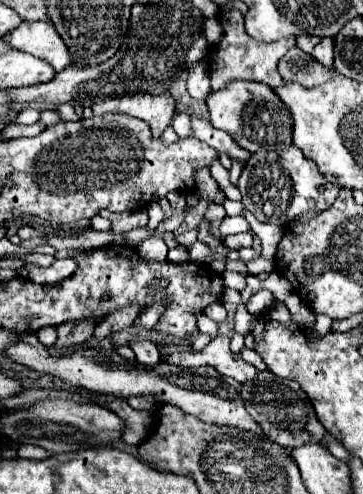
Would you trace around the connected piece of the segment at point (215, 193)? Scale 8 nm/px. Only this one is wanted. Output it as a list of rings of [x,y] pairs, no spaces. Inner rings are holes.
[[[198,168],[196,176],[194,176],[194,182],[196,182],[196,188],[200,190],[200,194],[208,196],[212,202],[220,204],[224,200],[224,192],[216,184],[216,180],[210,176],[210,168],[204,168],[204,170]]]

